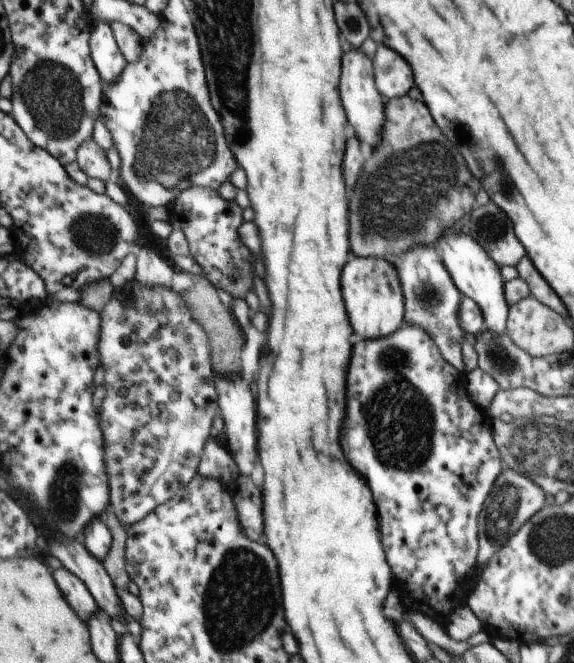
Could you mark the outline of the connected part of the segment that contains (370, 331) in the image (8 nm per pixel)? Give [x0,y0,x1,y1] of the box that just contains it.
[342,258,404,340]

